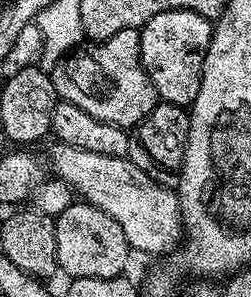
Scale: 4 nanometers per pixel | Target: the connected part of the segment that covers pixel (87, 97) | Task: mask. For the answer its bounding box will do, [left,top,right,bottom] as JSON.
[50,28,157,128]

